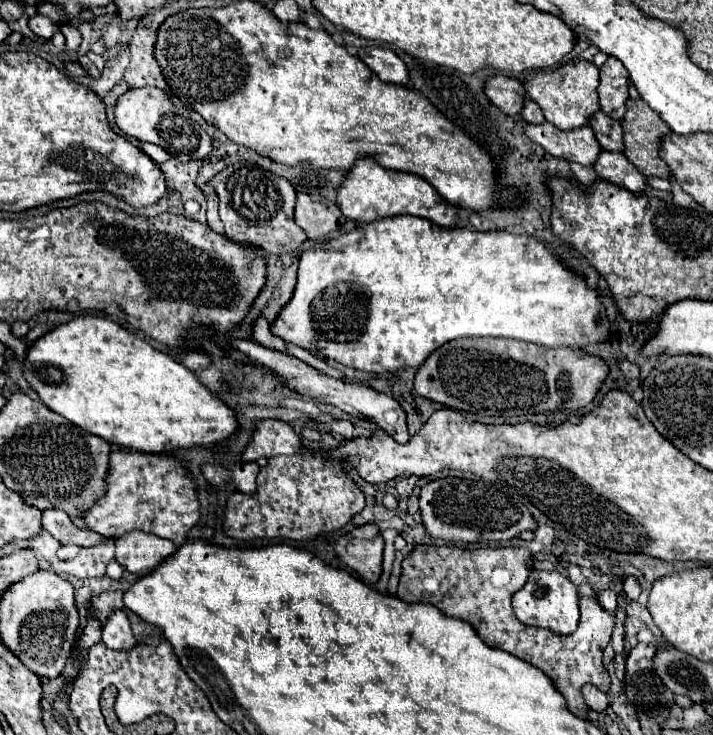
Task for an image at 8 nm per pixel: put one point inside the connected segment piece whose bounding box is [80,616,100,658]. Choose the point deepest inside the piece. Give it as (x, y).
(91, 635)

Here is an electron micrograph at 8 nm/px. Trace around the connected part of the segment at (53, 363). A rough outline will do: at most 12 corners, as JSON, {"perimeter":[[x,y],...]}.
{"perimeter":[[102,316],[36,340],[24,376],[82,430],[146,454],[236,412]]}

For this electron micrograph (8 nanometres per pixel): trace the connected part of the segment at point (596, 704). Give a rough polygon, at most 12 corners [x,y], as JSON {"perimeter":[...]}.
{"perimeter":[[594,684],[582,686],[584,702],[590,710],[604,712],[608,696]]}

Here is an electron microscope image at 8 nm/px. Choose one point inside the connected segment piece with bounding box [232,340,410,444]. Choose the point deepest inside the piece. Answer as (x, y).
(384, 410)

